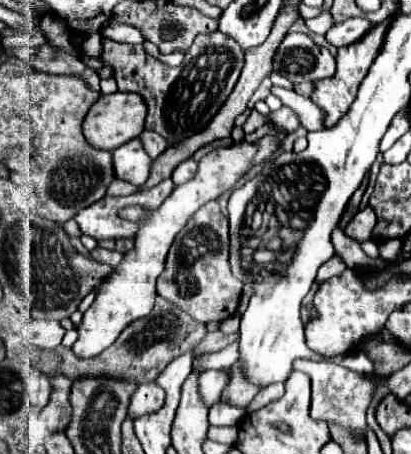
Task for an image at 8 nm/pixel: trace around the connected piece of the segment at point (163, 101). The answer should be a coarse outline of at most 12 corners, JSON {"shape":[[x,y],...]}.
{"shape":[[197,34],[177,68],[103,38],[119,90],[169,146],[209,124],[243,68],[239,44]]}

